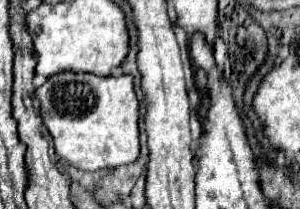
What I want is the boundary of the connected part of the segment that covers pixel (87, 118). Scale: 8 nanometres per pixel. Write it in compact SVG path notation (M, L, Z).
M62 73L48 77L48 81L36 89L36 99L40 101L42 121L56 143L56 157L68 161L72 167L82 171L114 169L132 163L138 157L138 99L132 75L100 77L94 73Z

